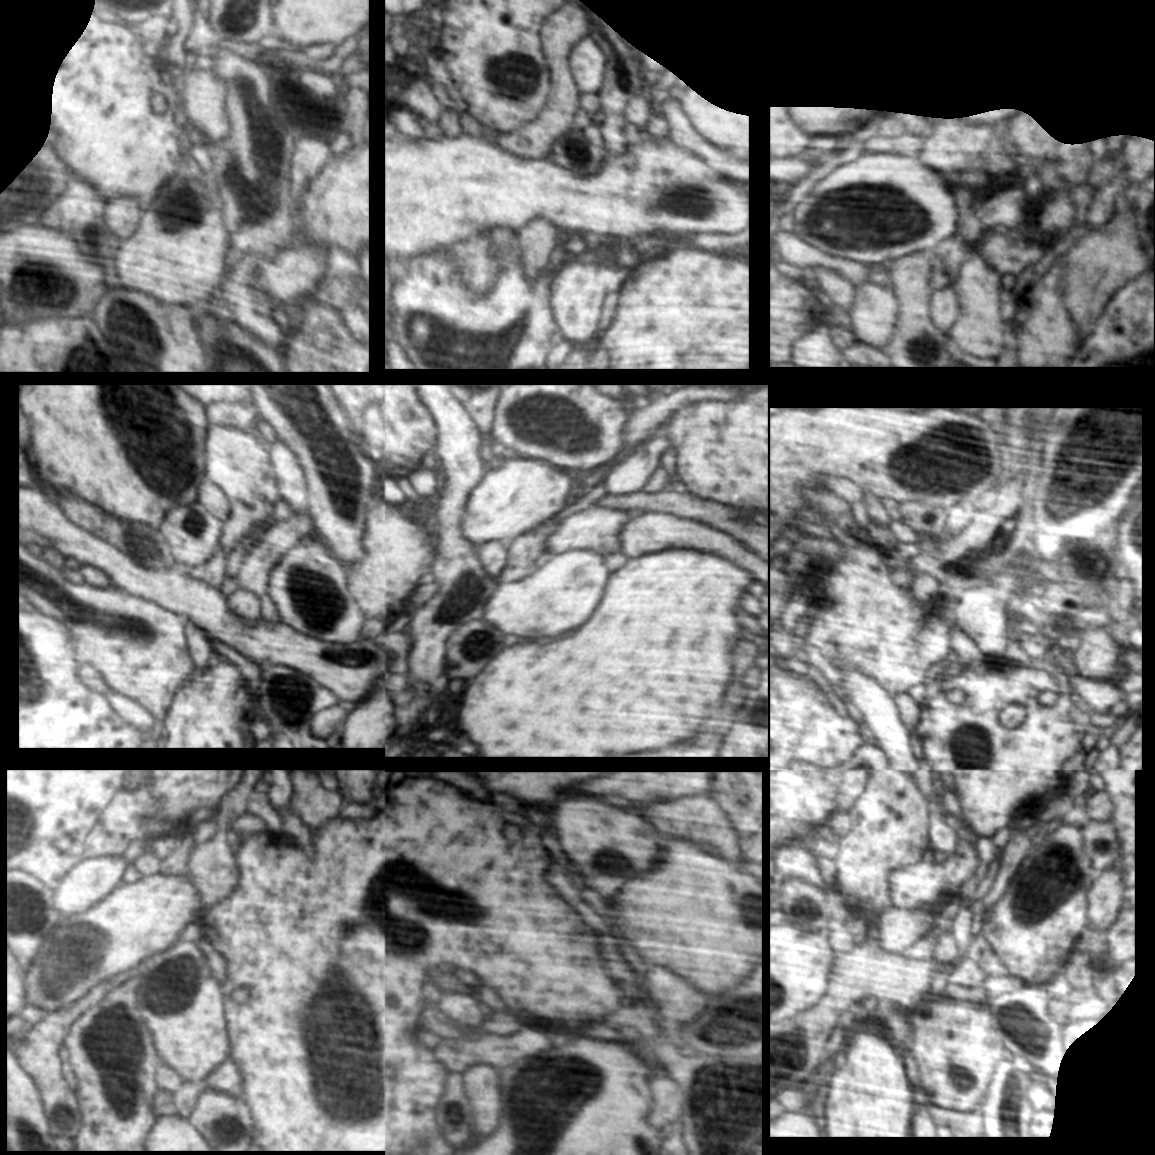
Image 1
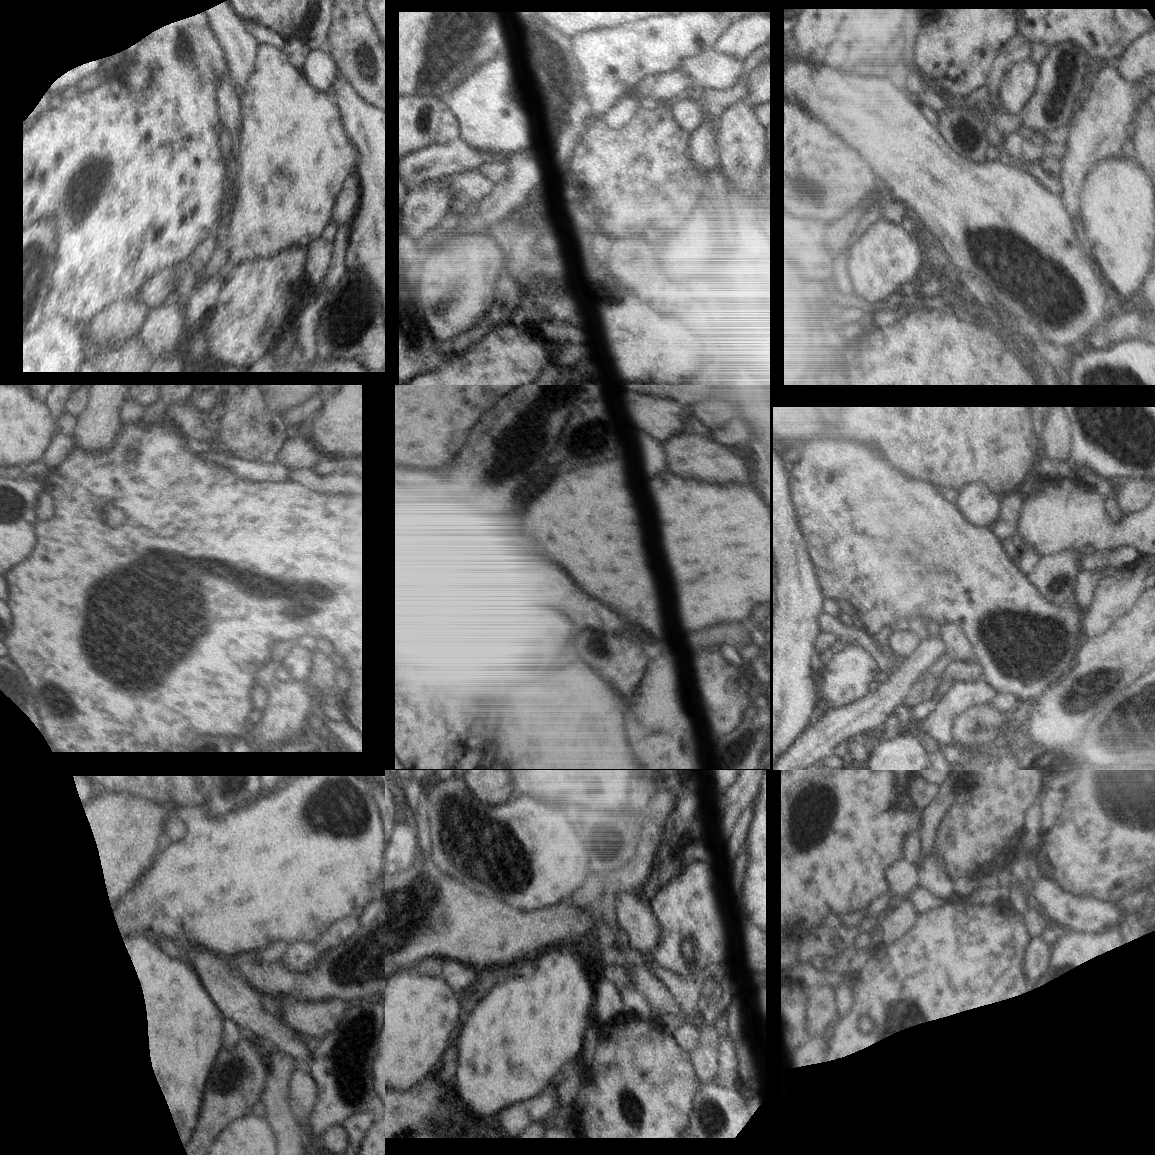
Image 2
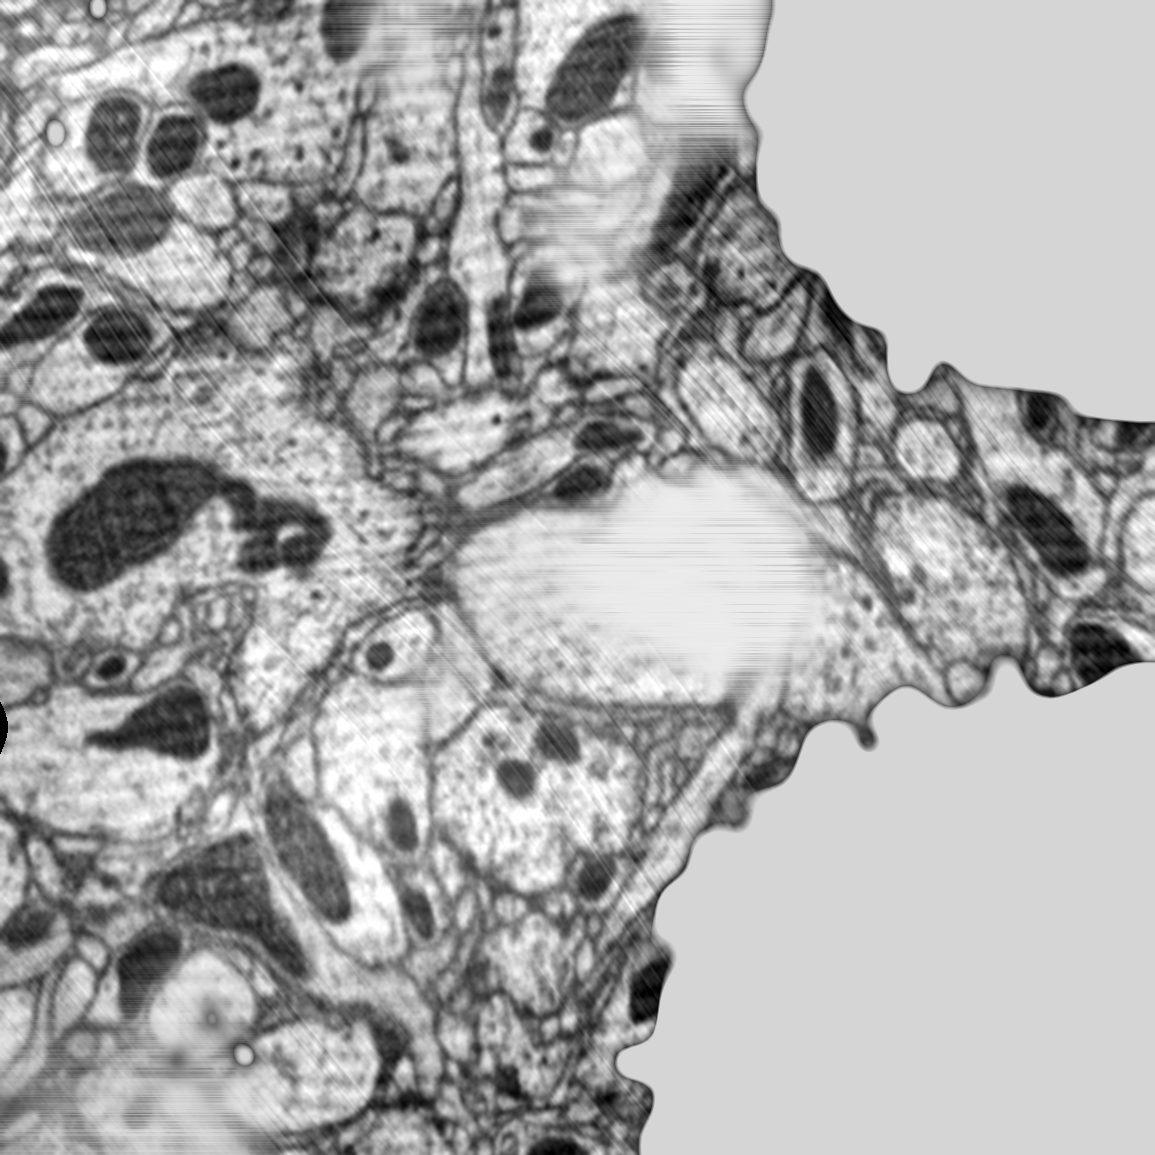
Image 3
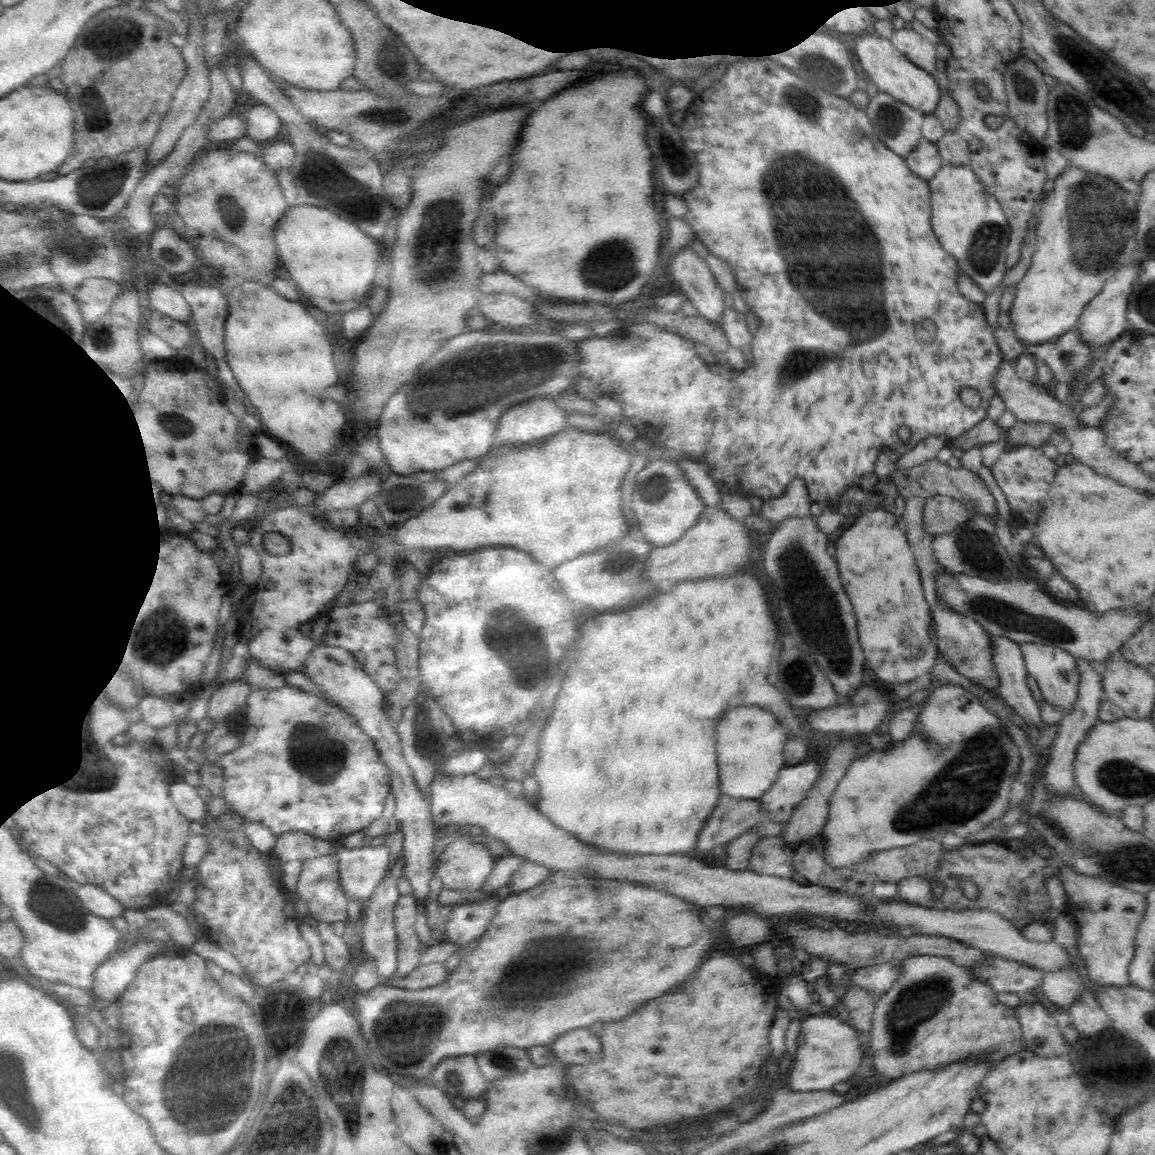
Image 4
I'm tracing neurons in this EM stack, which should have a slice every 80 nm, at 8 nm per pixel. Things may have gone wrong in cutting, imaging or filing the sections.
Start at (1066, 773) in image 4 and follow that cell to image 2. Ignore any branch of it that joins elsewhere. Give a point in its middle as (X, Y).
(434, 160)

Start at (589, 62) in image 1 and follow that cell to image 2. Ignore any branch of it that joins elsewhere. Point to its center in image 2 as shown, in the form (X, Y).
(1020, 80)

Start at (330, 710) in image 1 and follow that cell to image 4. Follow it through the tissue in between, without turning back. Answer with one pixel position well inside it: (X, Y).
(938, 515)

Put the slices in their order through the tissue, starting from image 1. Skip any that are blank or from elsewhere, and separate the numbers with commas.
1, 3, 2, 4

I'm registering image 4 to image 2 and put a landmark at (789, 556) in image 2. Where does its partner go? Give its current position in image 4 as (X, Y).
(600, 861)

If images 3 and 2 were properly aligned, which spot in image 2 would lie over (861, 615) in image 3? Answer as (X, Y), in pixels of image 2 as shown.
(859, 489)

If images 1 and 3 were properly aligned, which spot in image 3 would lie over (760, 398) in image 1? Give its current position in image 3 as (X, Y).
(903, 653)

